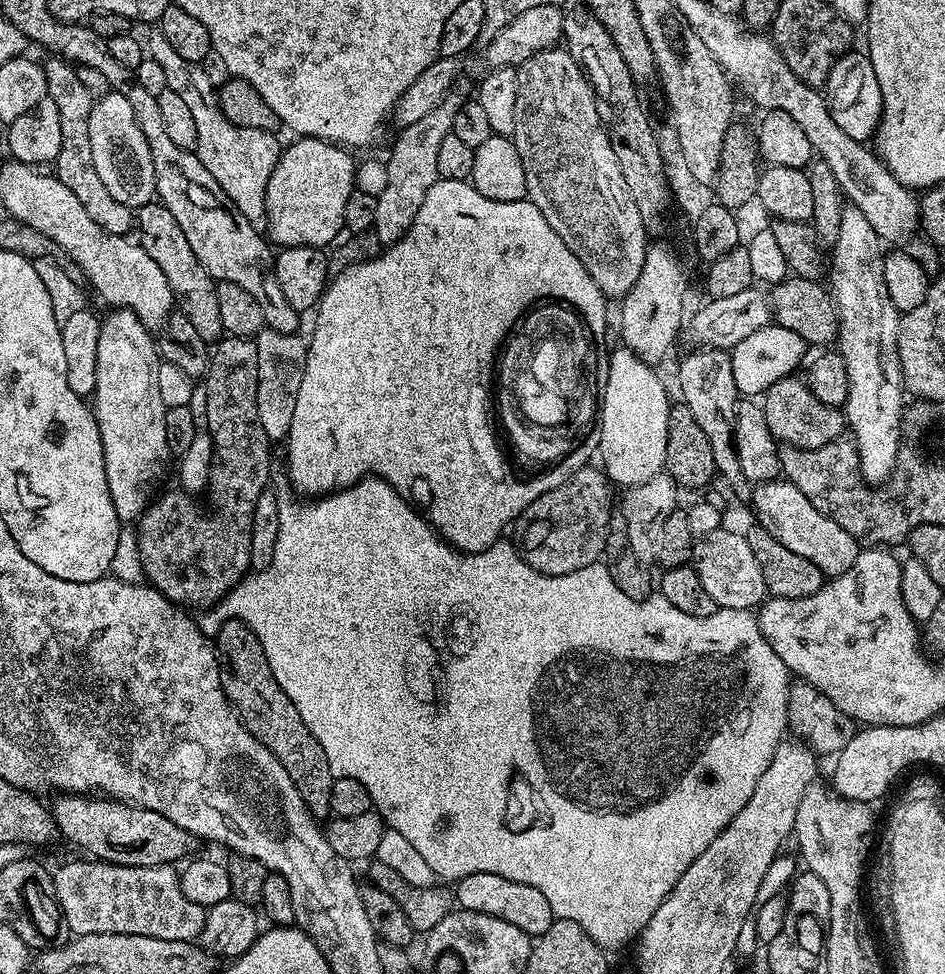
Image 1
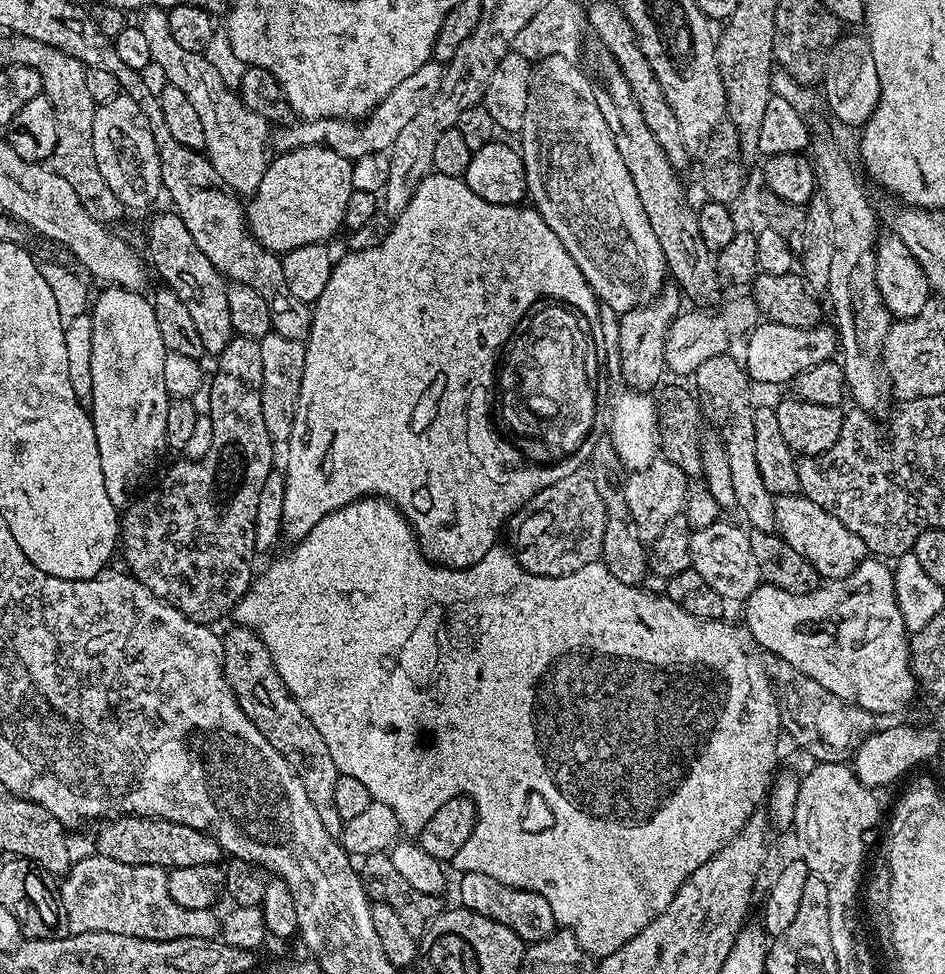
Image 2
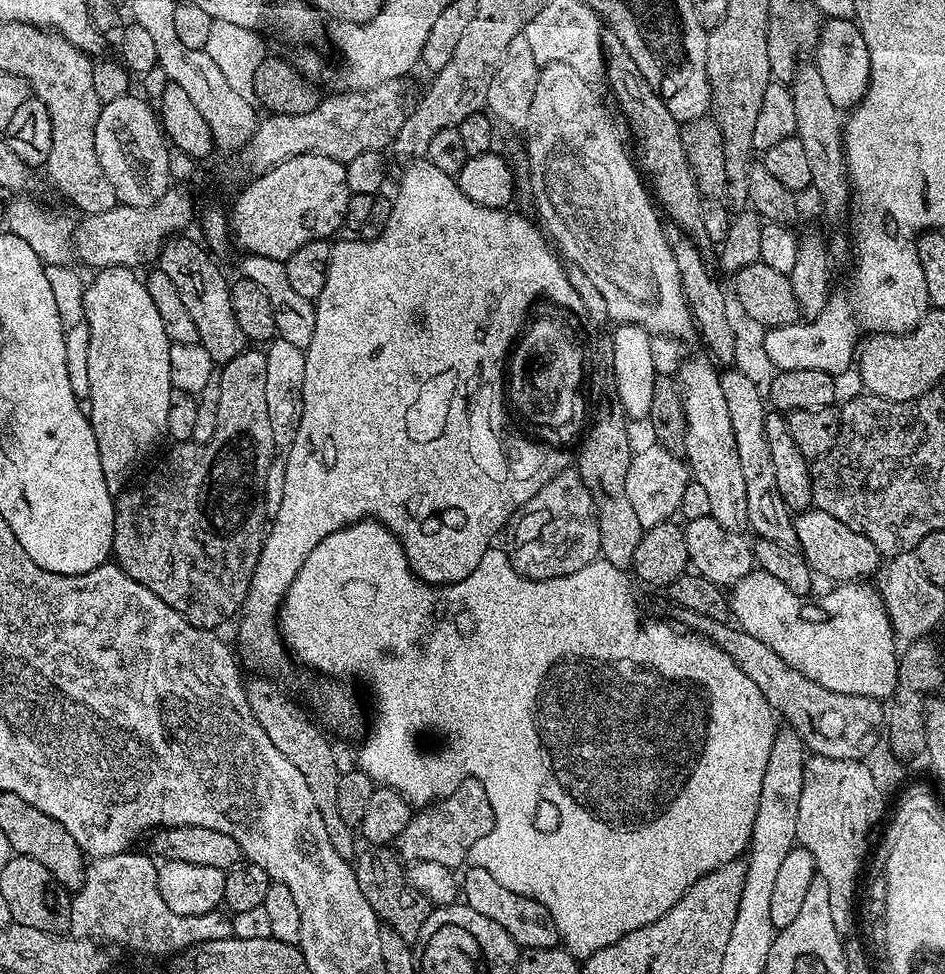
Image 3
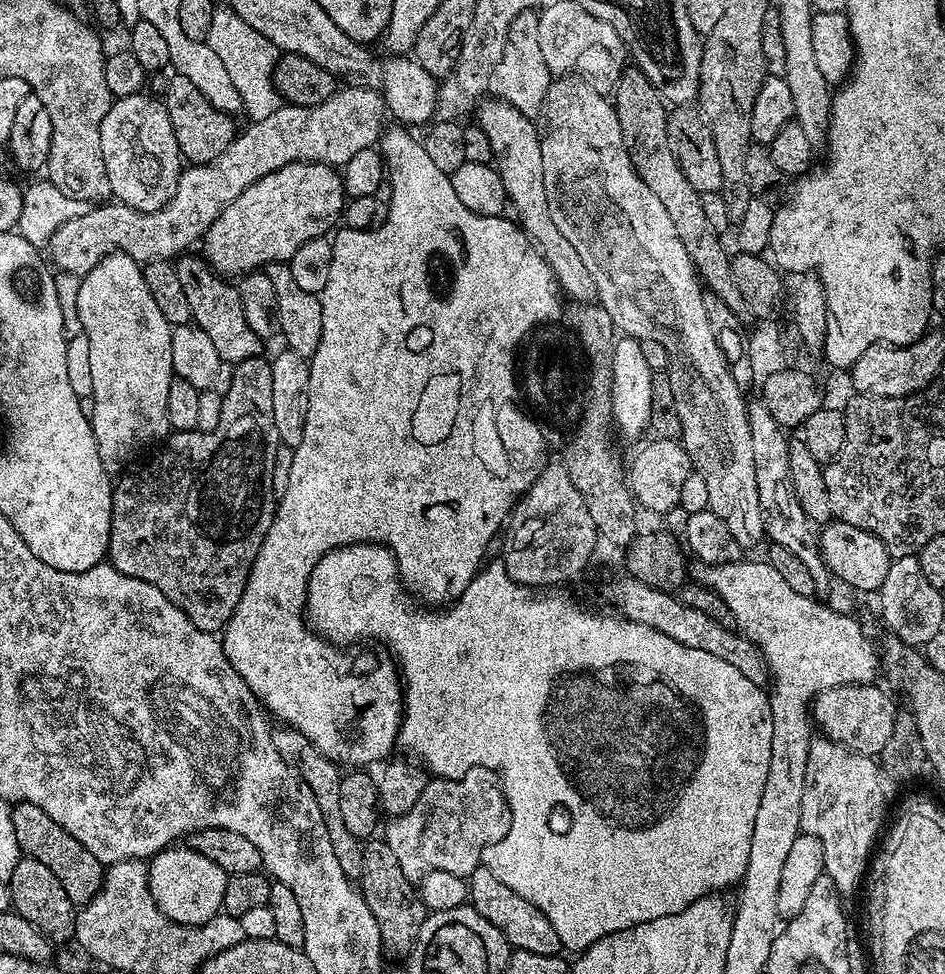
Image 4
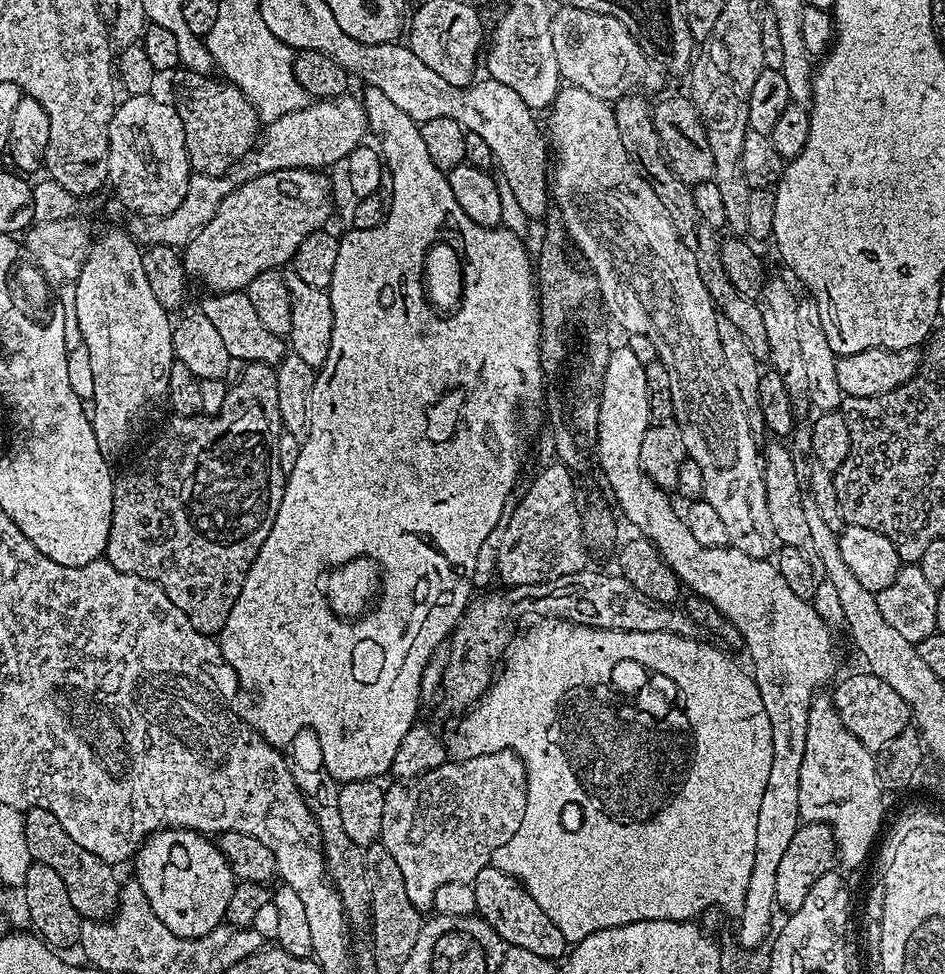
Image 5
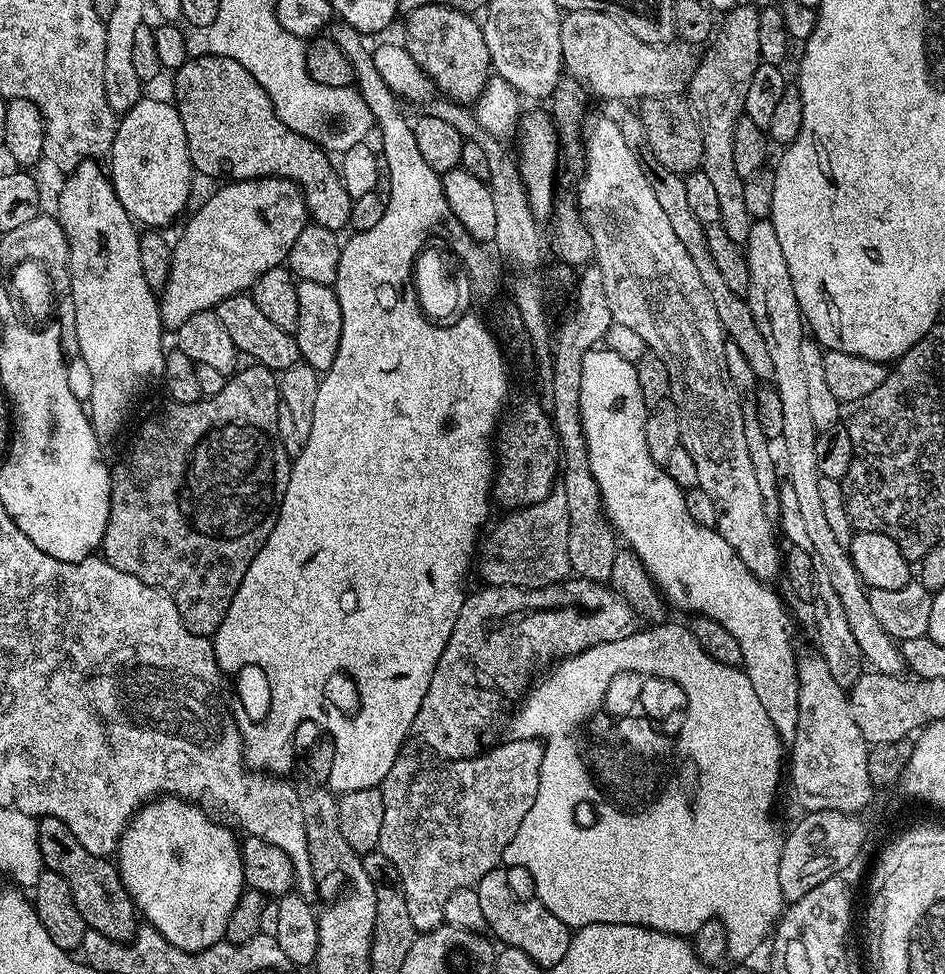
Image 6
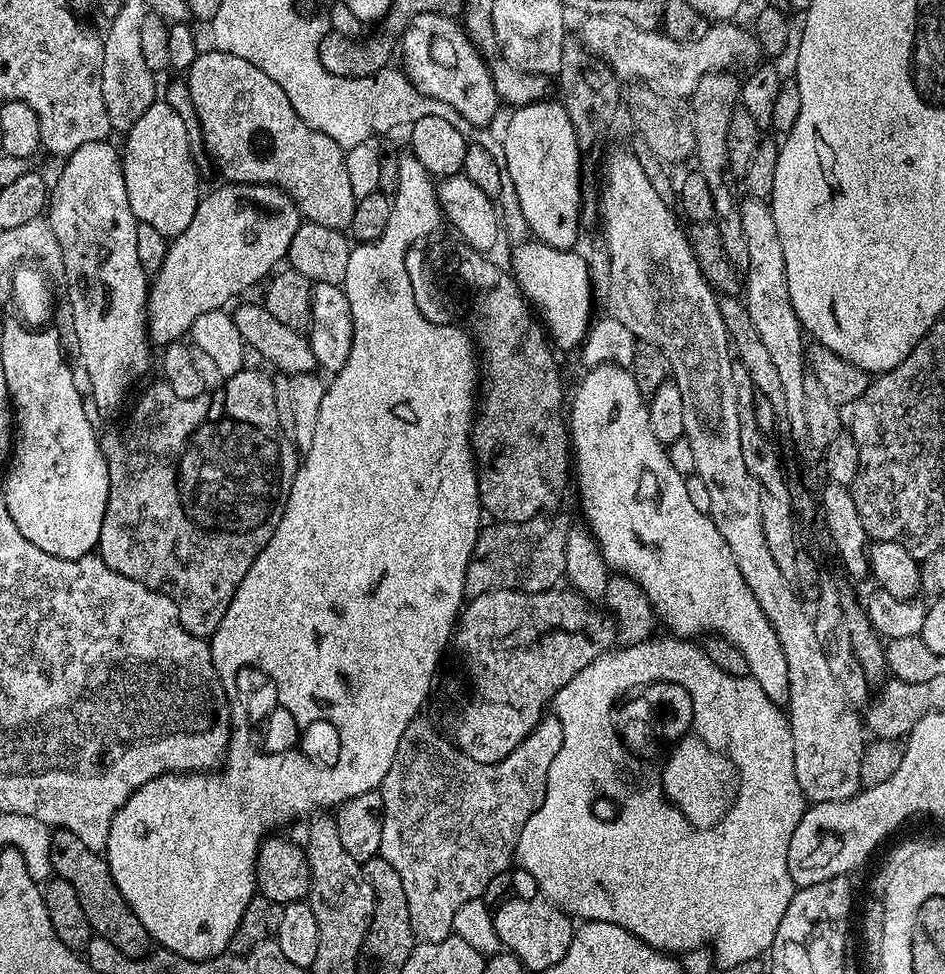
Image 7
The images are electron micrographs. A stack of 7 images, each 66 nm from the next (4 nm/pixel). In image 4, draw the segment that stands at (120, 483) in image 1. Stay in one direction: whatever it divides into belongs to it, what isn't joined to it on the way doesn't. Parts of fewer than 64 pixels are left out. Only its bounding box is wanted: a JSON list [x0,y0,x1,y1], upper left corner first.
[77,252,174,474]

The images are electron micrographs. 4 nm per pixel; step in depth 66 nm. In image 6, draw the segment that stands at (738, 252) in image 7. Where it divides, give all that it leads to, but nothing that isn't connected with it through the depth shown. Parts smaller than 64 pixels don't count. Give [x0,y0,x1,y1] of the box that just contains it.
[686,2,761,246]

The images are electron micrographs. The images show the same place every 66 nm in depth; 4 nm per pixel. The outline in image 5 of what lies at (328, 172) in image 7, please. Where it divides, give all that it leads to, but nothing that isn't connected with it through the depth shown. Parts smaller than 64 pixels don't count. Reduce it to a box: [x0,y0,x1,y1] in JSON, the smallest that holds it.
[171,67,262,176]

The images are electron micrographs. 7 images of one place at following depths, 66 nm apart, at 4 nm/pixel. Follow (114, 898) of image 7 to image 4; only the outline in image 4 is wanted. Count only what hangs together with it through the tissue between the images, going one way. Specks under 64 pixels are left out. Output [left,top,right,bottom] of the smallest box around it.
[11,802,106,904]

